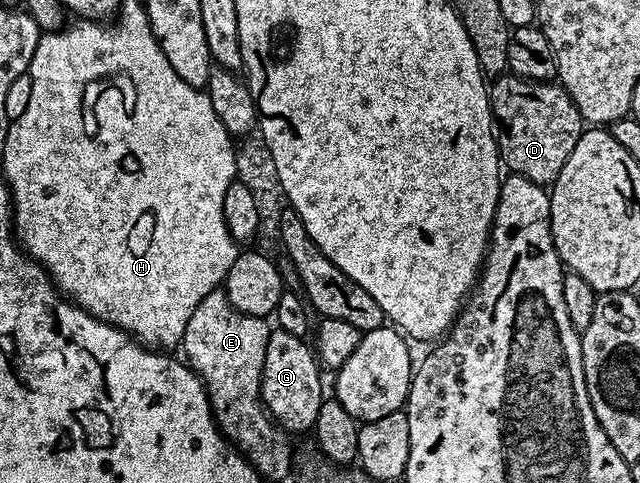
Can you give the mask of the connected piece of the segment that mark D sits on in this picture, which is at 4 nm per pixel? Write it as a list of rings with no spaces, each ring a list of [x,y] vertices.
[[[499,75],[488,89],[490,112],[494,115],[498,155],[510,173],[519,173],[543,187],[553,186],[560,167],[568,163],[572,147],[584,132],[584,122],[576,103],[553,80],[536,81],[528,77]]]

